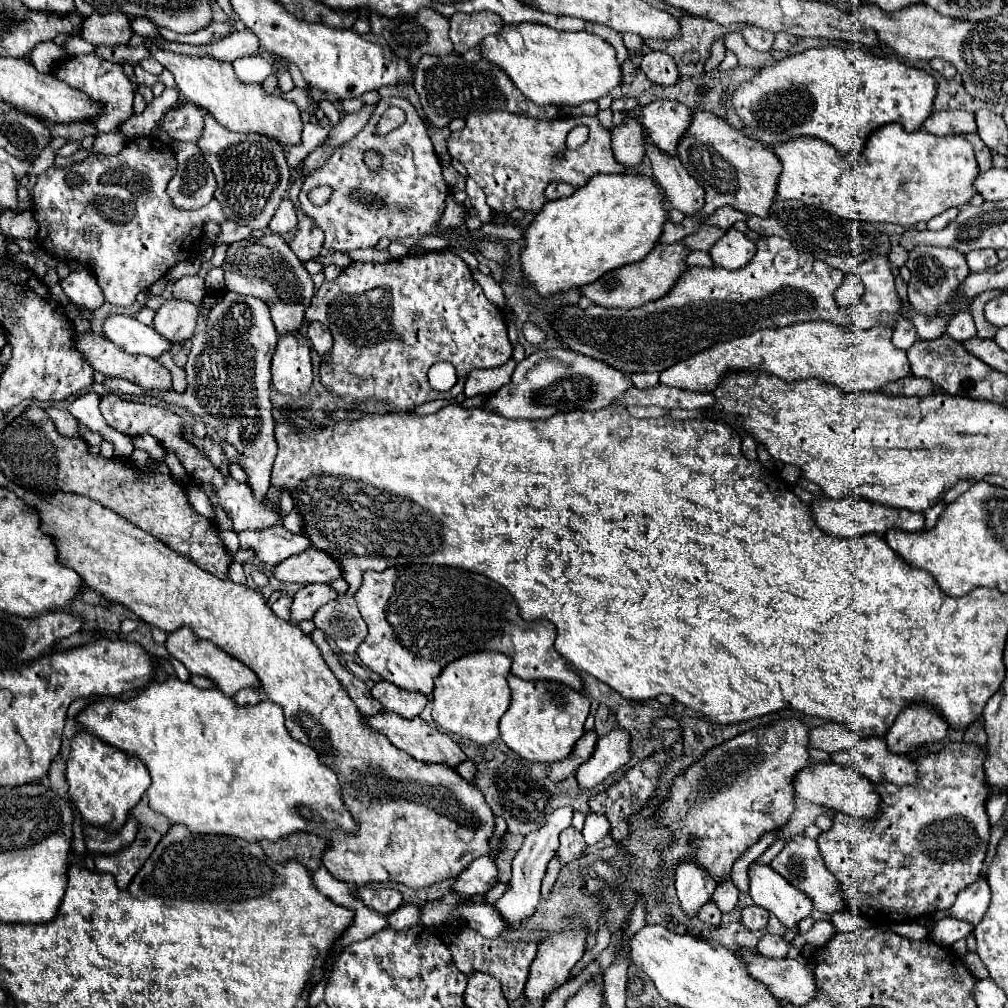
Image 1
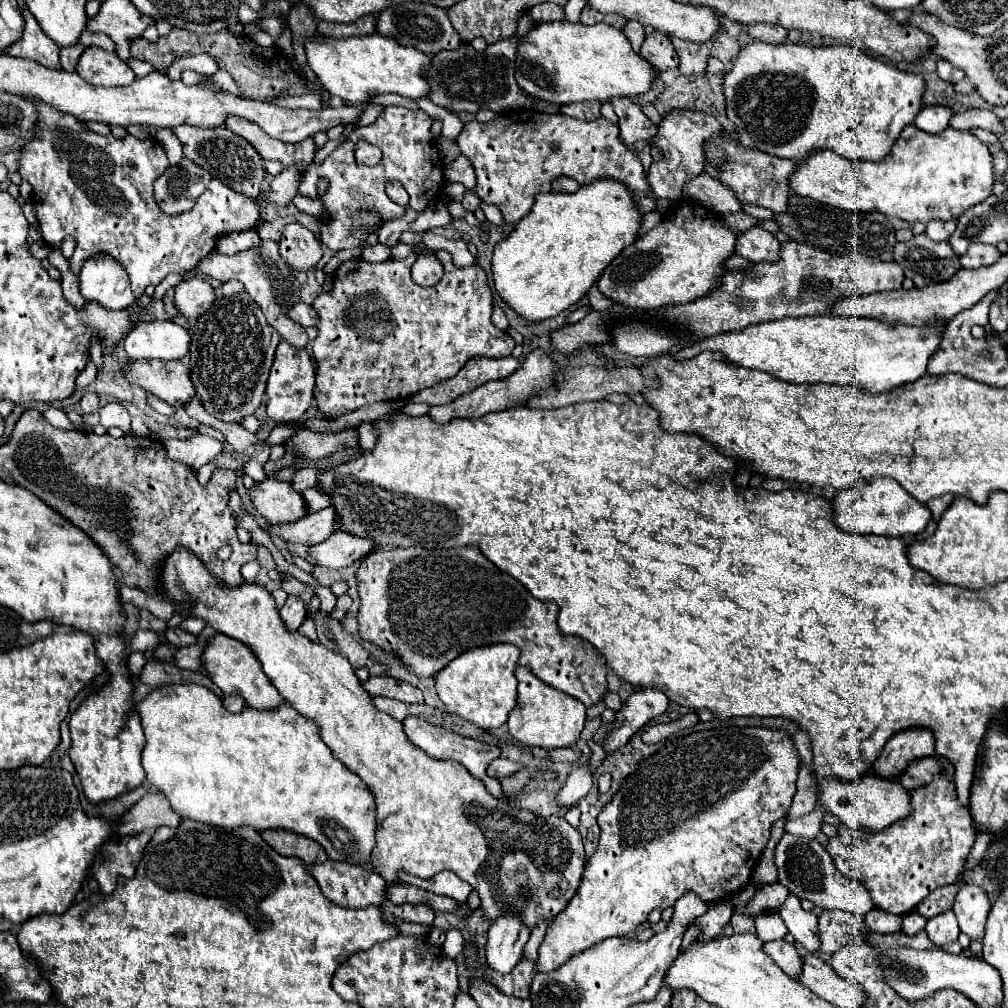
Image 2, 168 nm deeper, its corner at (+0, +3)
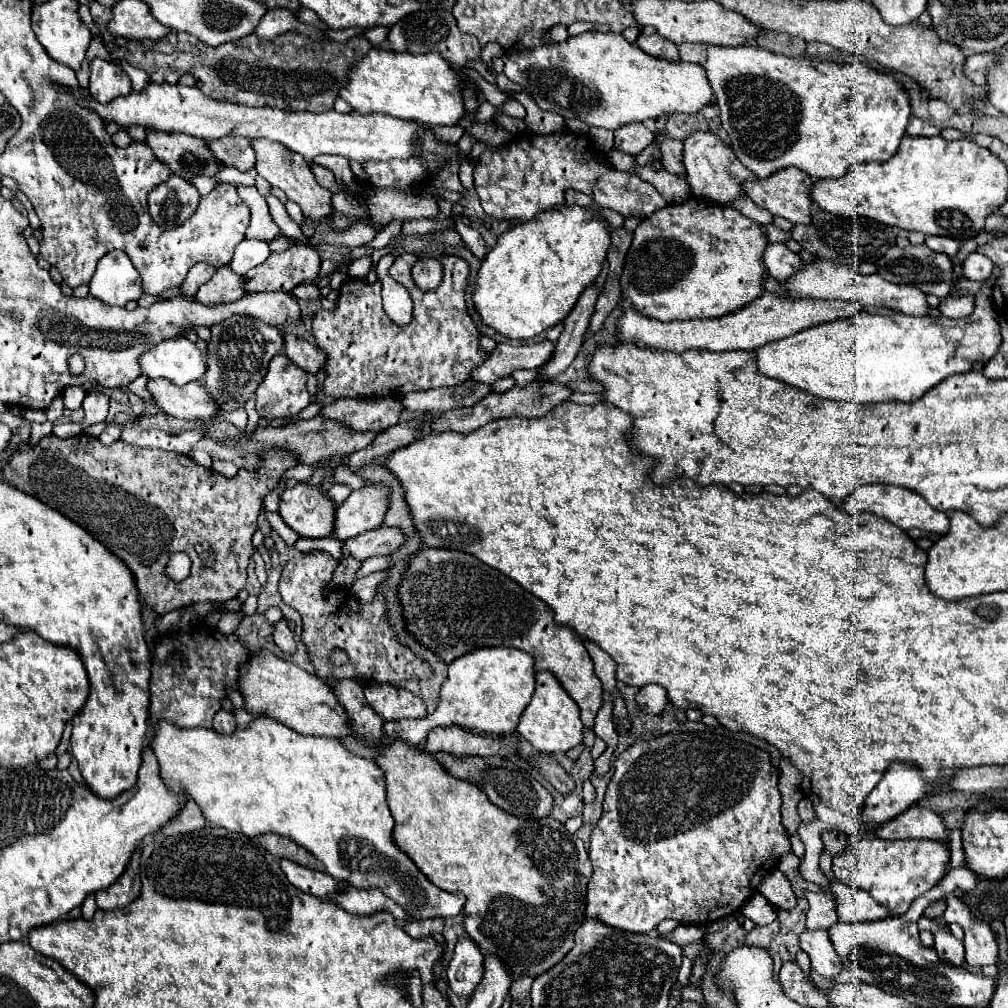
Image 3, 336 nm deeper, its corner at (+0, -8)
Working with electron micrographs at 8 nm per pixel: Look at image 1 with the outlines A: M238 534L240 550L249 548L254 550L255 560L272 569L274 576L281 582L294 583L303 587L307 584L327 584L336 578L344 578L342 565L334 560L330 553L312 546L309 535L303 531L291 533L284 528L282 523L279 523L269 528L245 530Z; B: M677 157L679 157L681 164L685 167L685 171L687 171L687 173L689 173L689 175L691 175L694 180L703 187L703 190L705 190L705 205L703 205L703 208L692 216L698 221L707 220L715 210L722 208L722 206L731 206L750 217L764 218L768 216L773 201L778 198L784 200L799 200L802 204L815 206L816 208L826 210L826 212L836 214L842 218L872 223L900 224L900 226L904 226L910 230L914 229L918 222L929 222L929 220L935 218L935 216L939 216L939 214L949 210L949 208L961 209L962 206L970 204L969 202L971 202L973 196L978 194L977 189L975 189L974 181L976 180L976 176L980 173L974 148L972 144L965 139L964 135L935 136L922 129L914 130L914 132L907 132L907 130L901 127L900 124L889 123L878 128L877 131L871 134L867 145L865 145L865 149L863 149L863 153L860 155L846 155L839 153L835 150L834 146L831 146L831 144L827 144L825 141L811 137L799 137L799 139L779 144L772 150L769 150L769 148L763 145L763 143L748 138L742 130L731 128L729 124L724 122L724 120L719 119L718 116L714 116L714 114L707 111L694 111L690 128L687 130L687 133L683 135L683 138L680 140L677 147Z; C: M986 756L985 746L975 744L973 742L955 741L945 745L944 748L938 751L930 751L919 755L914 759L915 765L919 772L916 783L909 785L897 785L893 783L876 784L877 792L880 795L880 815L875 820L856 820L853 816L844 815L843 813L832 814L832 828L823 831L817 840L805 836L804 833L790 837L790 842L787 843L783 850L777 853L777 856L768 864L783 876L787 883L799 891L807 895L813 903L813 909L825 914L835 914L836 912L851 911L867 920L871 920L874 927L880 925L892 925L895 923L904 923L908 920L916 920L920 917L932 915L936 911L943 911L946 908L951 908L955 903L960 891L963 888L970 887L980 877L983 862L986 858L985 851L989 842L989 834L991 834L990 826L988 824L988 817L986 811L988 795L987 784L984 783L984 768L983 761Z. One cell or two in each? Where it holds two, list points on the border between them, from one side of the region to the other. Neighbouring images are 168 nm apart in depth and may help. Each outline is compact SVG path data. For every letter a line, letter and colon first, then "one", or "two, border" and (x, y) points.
A: two, border (311, 546), (304, 551), (290, 555), (271, 568)
B: two, border (771, 151), (778, 158), (781, 165), (776, 184), (775, 195), (777, 197)
C: two, border (816, 840), (824, 866), (839, 882), (839, 891), (848, 910)

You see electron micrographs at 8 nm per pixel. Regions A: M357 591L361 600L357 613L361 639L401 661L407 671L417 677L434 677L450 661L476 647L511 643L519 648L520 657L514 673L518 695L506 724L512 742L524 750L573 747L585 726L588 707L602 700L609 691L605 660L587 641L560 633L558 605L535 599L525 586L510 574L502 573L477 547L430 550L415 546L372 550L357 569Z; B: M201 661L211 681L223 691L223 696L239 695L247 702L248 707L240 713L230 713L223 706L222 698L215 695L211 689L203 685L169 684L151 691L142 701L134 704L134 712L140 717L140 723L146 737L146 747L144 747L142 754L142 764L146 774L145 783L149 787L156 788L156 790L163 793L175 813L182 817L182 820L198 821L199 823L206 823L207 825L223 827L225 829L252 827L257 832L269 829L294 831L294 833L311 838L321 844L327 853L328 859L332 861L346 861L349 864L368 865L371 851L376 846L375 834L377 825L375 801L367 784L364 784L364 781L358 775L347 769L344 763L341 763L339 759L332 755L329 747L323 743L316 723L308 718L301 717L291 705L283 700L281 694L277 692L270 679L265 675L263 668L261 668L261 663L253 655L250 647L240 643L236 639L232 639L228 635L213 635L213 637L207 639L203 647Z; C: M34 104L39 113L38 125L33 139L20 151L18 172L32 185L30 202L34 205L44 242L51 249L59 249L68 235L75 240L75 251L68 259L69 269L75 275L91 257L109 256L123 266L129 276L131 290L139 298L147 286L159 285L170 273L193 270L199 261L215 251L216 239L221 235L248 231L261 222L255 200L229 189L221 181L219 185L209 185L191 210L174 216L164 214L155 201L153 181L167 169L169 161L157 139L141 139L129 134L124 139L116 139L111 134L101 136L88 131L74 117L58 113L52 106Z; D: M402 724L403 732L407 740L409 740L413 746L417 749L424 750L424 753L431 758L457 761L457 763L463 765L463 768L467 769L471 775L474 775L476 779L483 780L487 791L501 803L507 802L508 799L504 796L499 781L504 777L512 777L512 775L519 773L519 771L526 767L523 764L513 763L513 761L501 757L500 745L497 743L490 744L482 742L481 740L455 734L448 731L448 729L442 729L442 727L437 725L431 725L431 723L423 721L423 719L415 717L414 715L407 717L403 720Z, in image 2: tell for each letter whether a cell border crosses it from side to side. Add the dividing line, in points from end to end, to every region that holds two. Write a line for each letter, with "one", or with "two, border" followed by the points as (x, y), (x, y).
A: two, border (518, 665), (526, 666), (538, 678), (574, 696), (587, 708)
B: two, border (285, 703), (282, 702), (272, 708), (264, 709), (254, 706), (248, 707)
C: one
D: two, border (499, 756), (485, 770), (488, 776), (499, 780)

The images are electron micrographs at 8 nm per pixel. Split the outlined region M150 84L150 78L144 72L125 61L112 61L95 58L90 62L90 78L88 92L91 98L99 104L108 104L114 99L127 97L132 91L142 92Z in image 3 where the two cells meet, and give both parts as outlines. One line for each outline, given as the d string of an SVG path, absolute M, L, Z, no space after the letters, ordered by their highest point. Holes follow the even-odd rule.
M95 58L90 62L88 92L95 102L108 104L114 99L127 97L132 92L132 82L115 61Z
M125 61L115 62L119 67L123 68L124 72L129 76L129 79L131 79L132 91L136 91L137 93L142 92L143 89L150 84L150 78L144 70L131 66L131 64L128 64Z

